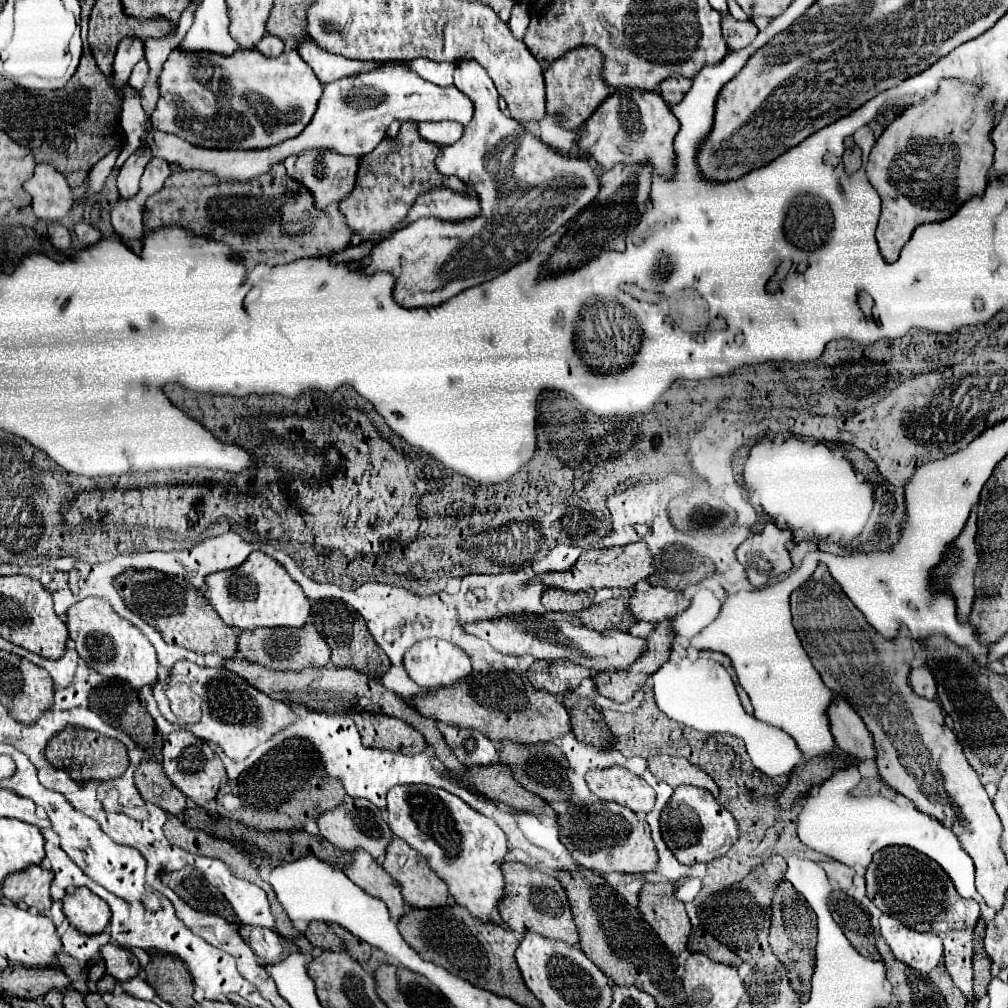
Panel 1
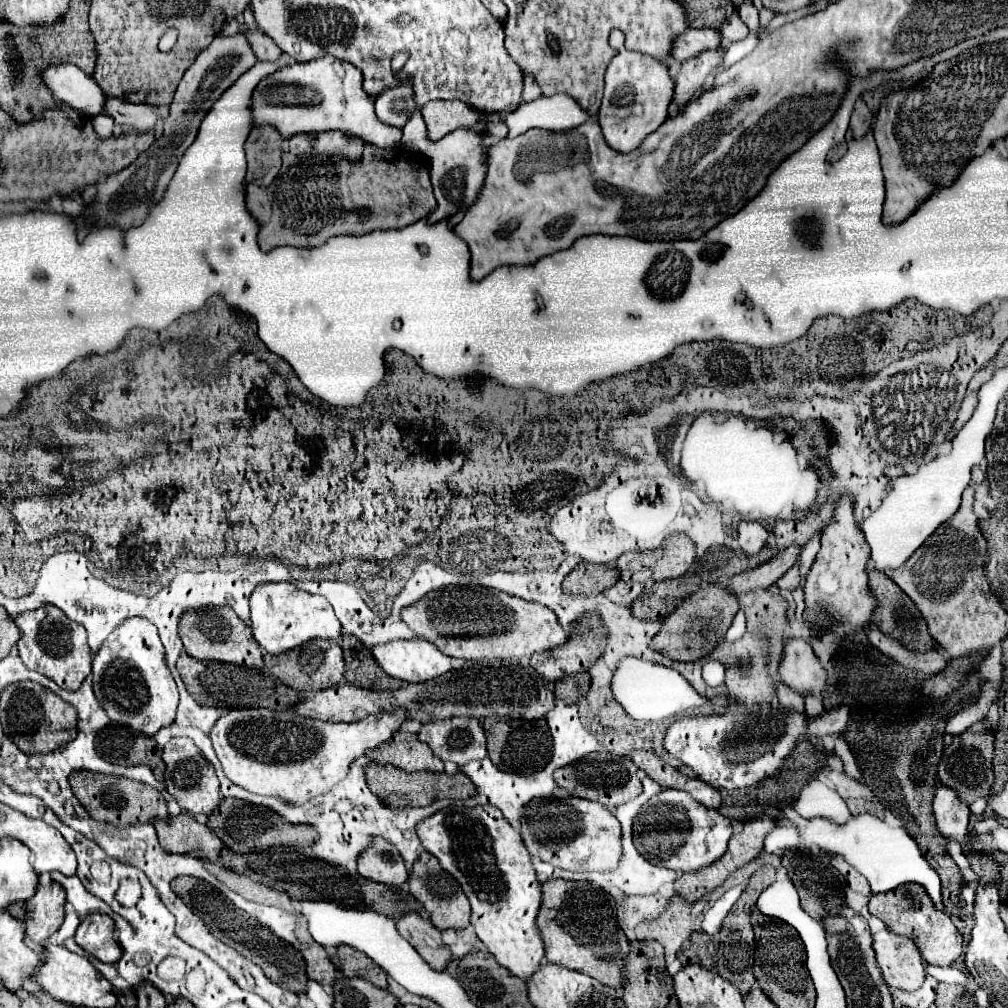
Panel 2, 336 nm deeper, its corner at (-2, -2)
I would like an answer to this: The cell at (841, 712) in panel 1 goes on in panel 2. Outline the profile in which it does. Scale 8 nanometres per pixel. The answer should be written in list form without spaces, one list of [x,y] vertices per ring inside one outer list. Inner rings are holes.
[[[791,638],[785,644],[779,676],[785,686],[803,698],[811,694],[823,698],[827,690],[827,674],[819,664],[811,644],[803,638]]]

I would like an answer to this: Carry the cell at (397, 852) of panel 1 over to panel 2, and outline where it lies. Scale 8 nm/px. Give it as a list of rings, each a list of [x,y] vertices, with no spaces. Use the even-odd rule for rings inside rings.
[[[421,852],[421,856],[417,858],[417,862],[413,864],[413,868],[409,872],[407,884],[409,884],[409,892],[415,896],[415,900],[419,900],[423,904],[423,908],[429,912],[435,928],[445,930],[445,928],[469,926],[469,912],[471,912],[469,900],[461,892],[461,886],[439,866],[439,862],[433,854]]]

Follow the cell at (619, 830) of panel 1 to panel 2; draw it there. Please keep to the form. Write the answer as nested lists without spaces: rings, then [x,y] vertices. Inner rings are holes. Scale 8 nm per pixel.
[[[557,788],[551,798],[535,798],[521,820],[521,836],[531,856],[571,872],[609,872],[621,862],[621,824],[601,804],[583,800]]]

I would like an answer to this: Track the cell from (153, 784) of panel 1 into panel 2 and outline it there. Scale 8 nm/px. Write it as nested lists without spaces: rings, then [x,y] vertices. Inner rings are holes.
[[[187,812],[169,818],[155,818],[153,826],[157,830],[161,846],[169,852],[209,858],[211,862],[215,862],[223,848],[223,842],[205,824],[199,824]]]

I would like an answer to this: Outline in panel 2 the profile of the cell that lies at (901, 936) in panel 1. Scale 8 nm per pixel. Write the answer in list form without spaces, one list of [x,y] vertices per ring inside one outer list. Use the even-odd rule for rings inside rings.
[[[885,928],[873,934],[877,964],[889,986],[917,990],[925,982],[925,964],[921,950],[909,936],[899,936]]]

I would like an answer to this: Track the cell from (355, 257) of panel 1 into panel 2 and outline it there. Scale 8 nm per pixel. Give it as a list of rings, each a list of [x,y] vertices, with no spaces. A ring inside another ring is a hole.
[[[418,109],[403,126],[403,146],[407,150],[419,150],[427,158],[431,158],[431,184],[435,190],[437,206],[427,216],[429,224],[435,224],[445,218],[453,218],[457,214],[461,216],[477,200],[477,194],[485,180],[485,150],[481,146],[481,140],[483,140],[481,132],[469,130],[469,128],[459,128],[435,142],[427,136],[427,126]]]

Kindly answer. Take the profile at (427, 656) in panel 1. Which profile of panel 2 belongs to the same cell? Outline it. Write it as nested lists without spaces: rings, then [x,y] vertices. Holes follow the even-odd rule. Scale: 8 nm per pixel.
[[[421,638],[381,644],[373,648],[373,656],[389,676],[411,684],[425,682],[449,672],[453,660],[435,644]]]

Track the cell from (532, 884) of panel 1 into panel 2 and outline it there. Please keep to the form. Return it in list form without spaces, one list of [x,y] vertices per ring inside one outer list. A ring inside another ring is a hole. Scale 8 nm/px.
[[[547,880],[541,884],[543,900],[537,914],[537,926],[541,940],[545,944],[545,958],[549,962],[585,972],[599,982],[605,982],[613,988],[623,984],[621,968],[623,958],[629,952],[629,942],[615,918],[615,900],[601,888],[591,886],[589,882],[575,880]]]

